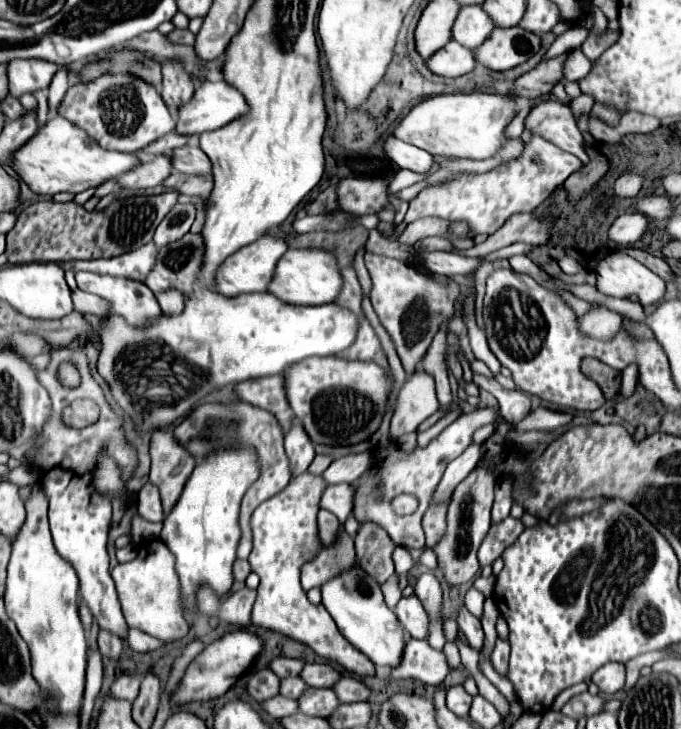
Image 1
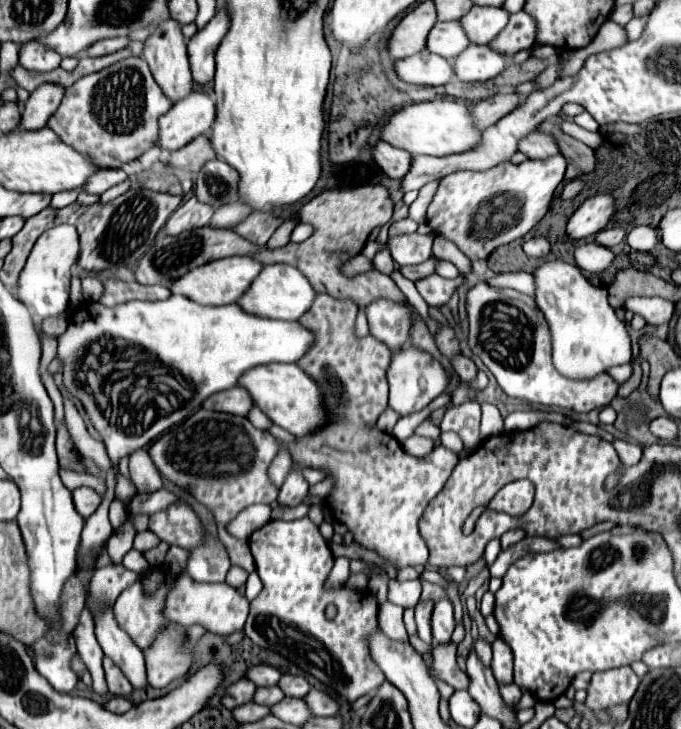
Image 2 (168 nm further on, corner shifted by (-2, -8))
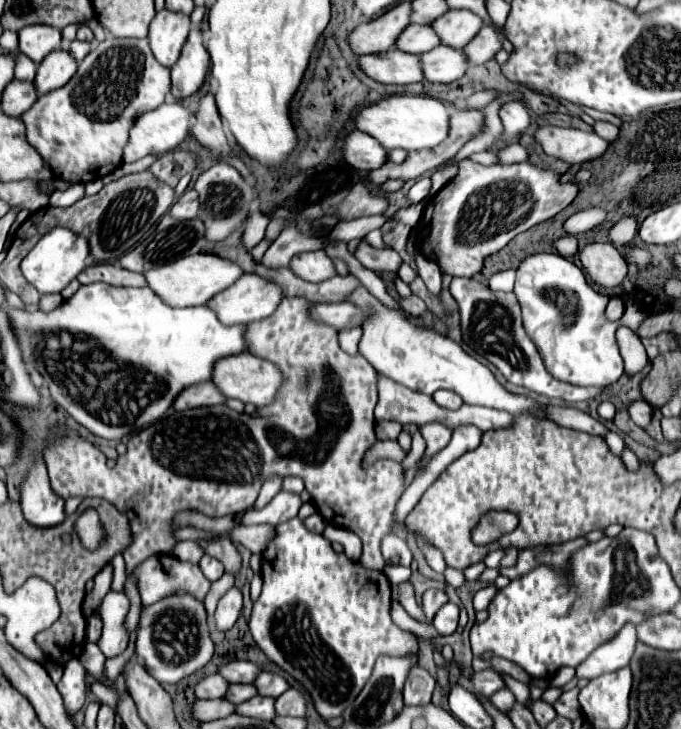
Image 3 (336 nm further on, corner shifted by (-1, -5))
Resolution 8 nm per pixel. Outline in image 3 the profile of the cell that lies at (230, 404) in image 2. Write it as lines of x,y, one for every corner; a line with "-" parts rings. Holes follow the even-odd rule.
205,381
203,385
191,385
175,397
175,407
177,411
193,409
193,407
205,407
205,405
219,405
225,403
225,397
219,393
219,389
213,385
213,381

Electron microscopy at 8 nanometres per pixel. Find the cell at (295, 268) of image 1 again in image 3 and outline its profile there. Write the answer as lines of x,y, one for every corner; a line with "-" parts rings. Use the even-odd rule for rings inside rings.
243,273
235,285
227,287
223,293
217,293
207,307
215,309
215,315
223,325
247,325
251,321
259,321
269,317
283,299
283,291
279,285

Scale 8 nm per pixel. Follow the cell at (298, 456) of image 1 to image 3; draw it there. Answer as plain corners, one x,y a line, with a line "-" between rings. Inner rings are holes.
277,493
271,503
267,503
261,511
249,511
243,517
245,525
255,525
255,523
269,523
269,525
279,525
283,521
289,521
297,515
301,507
301,499
295,493

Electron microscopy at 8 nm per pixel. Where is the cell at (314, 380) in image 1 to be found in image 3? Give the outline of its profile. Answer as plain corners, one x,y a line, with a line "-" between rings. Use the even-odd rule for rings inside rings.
237,353
235,357
223,357
223,361
215,361
215,373
211,379
225,397
233,397
243,403
253,403
255,407
269,405
275,399
275,393
283,381
279,367
271,365
271,361
253,357
251,353

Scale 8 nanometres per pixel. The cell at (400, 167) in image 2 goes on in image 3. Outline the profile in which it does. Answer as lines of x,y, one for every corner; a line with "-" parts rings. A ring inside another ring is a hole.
351,131
345,137
345,145
341,153
347,165
361,171
377,169
387,161
387,151
371,135
361,131

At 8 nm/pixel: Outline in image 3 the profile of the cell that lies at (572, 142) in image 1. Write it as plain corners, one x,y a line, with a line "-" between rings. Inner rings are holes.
519,143
507,145
507,147
503,147
503,149
497,151
497,161
499,161
501,165
511,165
511,163
527,161
527,149
521,147

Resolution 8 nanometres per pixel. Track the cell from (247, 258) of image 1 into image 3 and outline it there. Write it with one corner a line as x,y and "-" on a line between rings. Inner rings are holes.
199,253
161,265
159,269
149,269
145,273
145,281
153,289
153,293
161,297
163,303
171,307
189,307
189,305
205,305
215,293
221,293
223,289
233,285
241,275
243,269
237,267
235,263
211,253

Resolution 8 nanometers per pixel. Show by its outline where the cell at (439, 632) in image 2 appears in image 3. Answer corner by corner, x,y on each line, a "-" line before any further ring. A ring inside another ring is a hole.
449,601
449,603
445,603
445,605
437,611
437,615
435,615
435,619
433,619
433,627
435,627
441,635
451,635
451,633
455,633
455,629
457,629
457,621
459,621
459,607

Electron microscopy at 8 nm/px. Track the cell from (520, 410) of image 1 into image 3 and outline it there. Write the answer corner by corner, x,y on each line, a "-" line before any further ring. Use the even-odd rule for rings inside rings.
409,295
409,297
399,297
399,305
407,311
407,313
413,313
413,315
421,315
427,307
425,307
425,303
417,297
417,295

